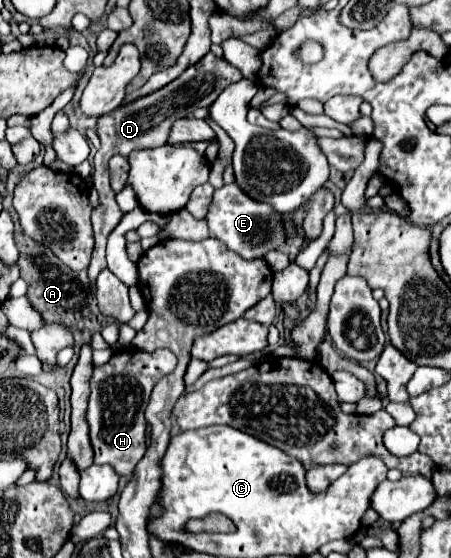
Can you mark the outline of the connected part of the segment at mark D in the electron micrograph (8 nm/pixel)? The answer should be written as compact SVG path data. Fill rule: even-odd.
M209 52L195 66L187 68L179 78L175 78L165 88L161 88L161 90L157 90L145 98L139 98L127 106L121 106L119 110L113 110L113 112L99 118L97 134L101 138L101 148L97 150L95 162L93 162L93 166L95 166L93 186L99 192L99 206L91 214L91 222L93 222L93 230L95 230L95 250L93 250L91 264L87 268L91 282L95 282L99 272L107 268L107 264L105 264L107 236L111 234L111 230L115 230L115 226L119 224L119 220L123 216L123 212L119 210L119 206L115 202L115 192L109 186L109 174L107 174L109 158L113 158L115 154L123 154L127 158L133 150L163 146L167 142L169 130L171 130L175 120L189 116L197 108L207 108L221 94L221 90L225 90L233 82L239 82L241 78L243 78L243 74L239 68L231 66L227 60L217 58L215 54Z

